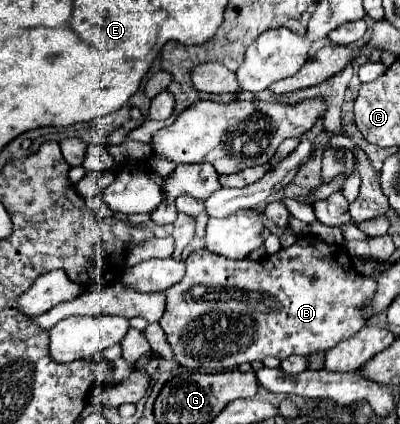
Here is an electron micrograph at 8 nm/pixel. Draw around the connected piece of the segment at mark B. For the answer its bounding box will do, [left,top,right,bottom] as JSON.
[160,236,376,374]

